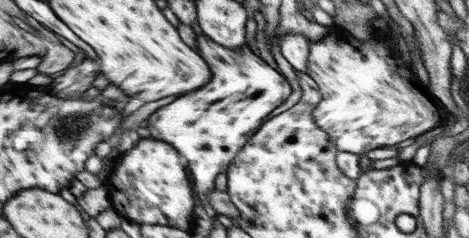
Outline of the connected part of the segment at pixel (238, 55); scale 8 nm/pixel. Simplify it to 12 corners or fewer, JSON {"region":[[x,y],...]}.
{"region":[[197,35],[212,78],[149,115],[206,195],[291,89],[247,47]]}

